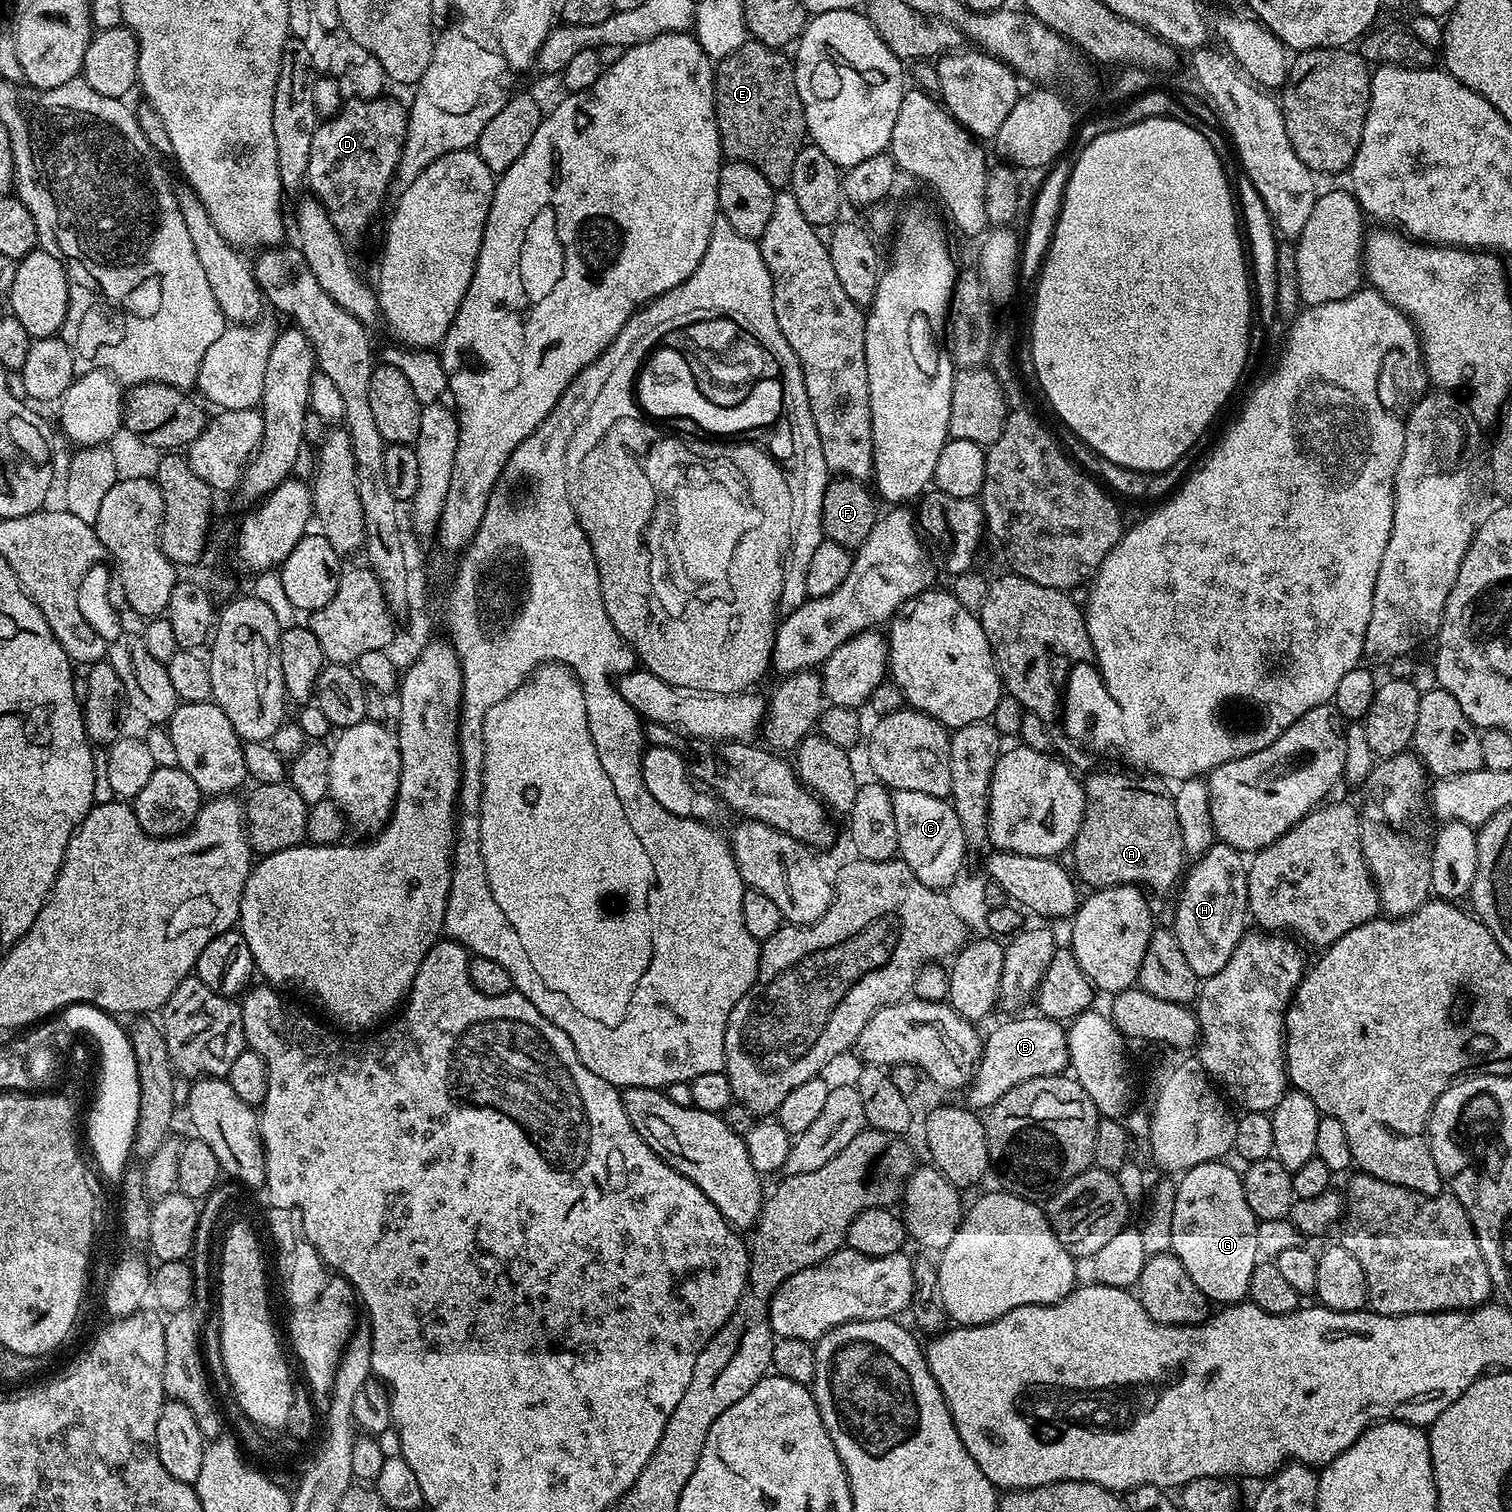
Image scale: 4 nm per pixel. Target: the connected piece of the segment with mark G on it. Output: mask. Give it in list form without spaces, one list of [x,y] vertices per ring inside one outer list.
[[[1223,1159],[1206,1161],[1185,1171],[1176,1185],[1173,1212],[1171,1253],[1182,1262],[1186,1274],[1194,1278],[1194,1286],[1216,1306],[1239,1304],[1247,1297],[1250,1274],[1258,1262],[1258,1219],[1247,1205],[1241,1173],[1226,1163]]]

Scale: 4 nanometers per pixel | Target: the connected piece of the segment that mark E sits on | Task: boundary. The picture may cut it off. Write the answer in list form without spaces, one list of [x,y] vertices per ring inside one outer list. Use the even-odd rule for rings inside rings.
[[[751,38],[745,39],[744,44],[734,54],[730,54],[724,60],[719,61],[715,65],[716,73],[716,125],[718,126],[718,134],[720,135],[720,150],[728,160],[741,160],[750,166],[754,166],[762,174],[762,178],[766,178],[766,182],[770,182],[770,186],[777,190],[788,188],[790,182],[790,174],[794,170],[794,158],[798,158],[798,150],[804,147],[808,134],[808,127],[804,121],[804,107],[798,98],[798,86],[796,85],[796,69],[793,61],[784,57],[785,53],[779,48],[771,48],[762,42]]]

